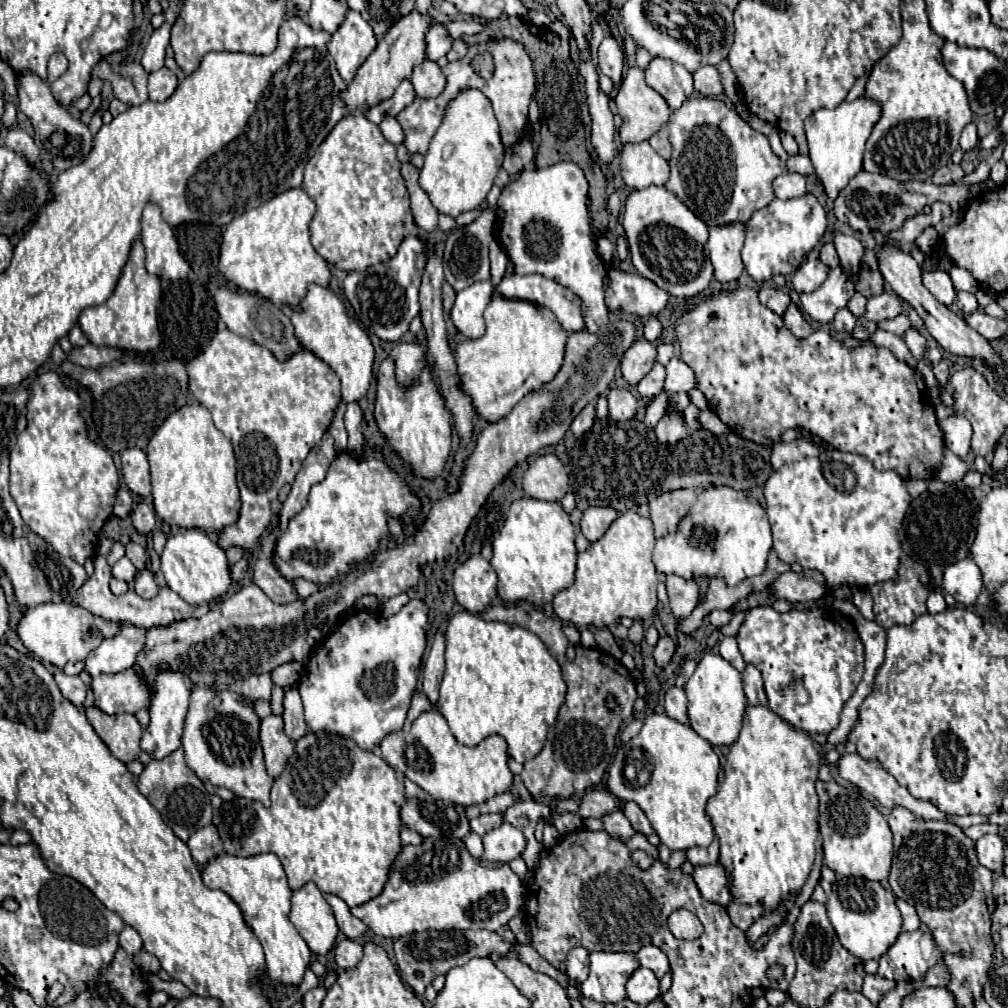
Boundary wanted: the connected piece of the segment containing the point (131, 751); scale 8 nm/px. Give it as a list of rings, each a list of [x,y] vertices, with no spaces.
[[[92,706],[86,710],[86,716],[100,740],[110,748],[112,756],[116,756],[124,764],[138,758],[142,726],[132,714],[108,716],[96,706]]]

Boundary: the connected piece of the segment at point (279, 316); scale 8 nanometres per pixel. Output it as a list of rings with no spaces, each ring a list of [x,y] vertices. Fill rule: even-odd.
[[[218,288],[214,294],[214,300],[216,300],[216,310],[218,310],[220,318],[226,322],[226,326],[232,332],[246,336],[246,338],[254,340],[256,344],[264,344],[280,360],[288,358],[290,354],[294,354],[298,350],[300,344],[294,334],[290,318],[278,306],[274,306],[270,300],[256,296],[256,294],[248,294],[248,292],[234,292],[230,288]]]

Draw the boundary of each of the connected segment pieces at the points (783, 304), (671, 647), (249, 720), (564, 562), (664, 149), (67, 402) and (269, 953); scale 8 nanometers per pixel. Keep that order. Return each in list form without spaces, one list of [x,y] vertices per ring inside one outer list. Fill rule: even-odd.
[[[762,286],[760,288],[760,302],[770,308],[772,312],[776,312],[778,316],[784,316],[788,304],[790,304],[790,296],[788,290],[784,288],[774,288],[774,286]]]
[[[662,636],[654,648],[654,660],[660,668],[664,668],[676,652],[676,642],[670,636]]]
[[[192,688],[190,692],[190,710],[184,722],[184,758],[188,768],[202,780],[212,786],[224,786],[236,796],[256,800],[264,806],[270,804],[272,778],[266,774],[264,754],[260,746],[260,718],[254,712],[254,704],[230,690],[212,690],[212,688]],[[214,698],[220,698],[220,704],[212,704]]]
[[[520,498],[512,508],[508,510],[504,528],[492,542],[494,556],[490,560],[492,568],[498,574],[498,598],[506,604],[514,602],[530,602],[534,606],[542,606],[546,602],[552,602],[552,598],[560,592],[566,590],[568,586],[574,584],[574,570],[576,570],[576,548],[574,548],[574,538],[576,538],[576,528],[572,526],[568,514],[562,510],[558,502],[542,502],[536,498]]]
[[[662,126],[654,136],[650,136],[650,146],[664,158],[664,160],[670,160],[670,154],[672,154],[672,146],[668,142],[668,126]]]
[[[44,372],[36,376],[30,384],[28,408],[28,428],[18,436],[16,446],[10,452],[10,494],[24,518],[24,522],[42,538],[48,540],[60,552],[60,556],[70,556],[78,564],[94,554],[98,534],[104,522],[112,516],[116,492],[120,488],[120,476],[114,466],[108,448],[98,446],[88,438],[88,428],[82,416],[82,400],[76,390],[66,388],[64,380],[56,372]]]
[[[272,852],[250,858],[220,854],[202,868],[202,880],[208,888],[226,892],[240,906],[246,924],[252,928],[252,932],[256,934],[256,938],[264,948],[266,954],[264,976],[280,986],[300,986],[304,972],[310,964],[312,952],[288,918],[292,890],[288,886],[278,856]]]

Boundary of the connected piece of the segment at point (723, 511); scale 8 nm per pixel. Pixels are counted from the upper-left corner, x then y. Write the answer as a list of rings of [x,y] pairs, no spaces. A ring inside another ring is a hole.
[[[716,486],[698,492],[698,502],[682,520],[680,530],[672,536],[656,540],[654,564],[662,574],[678,574],[684,578],[722,576],[728,584],[738,584],[744,578],[762,574],[766,556],[772,548],[772,534],[766,510],[746,492],[736,492],[728,486]],[[698,504],[702,512],[698,512]],[[700,530],[700,534],[696,534]]]

